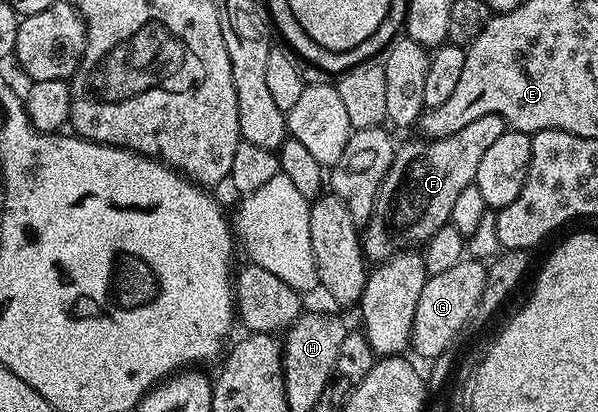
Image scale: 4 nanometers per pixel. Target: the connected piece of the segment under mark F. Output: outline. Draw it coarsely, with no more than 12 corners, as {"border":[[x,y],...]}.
{"border":[[506,129],[400,143],[363,230],[366,259],[424,247]]}

